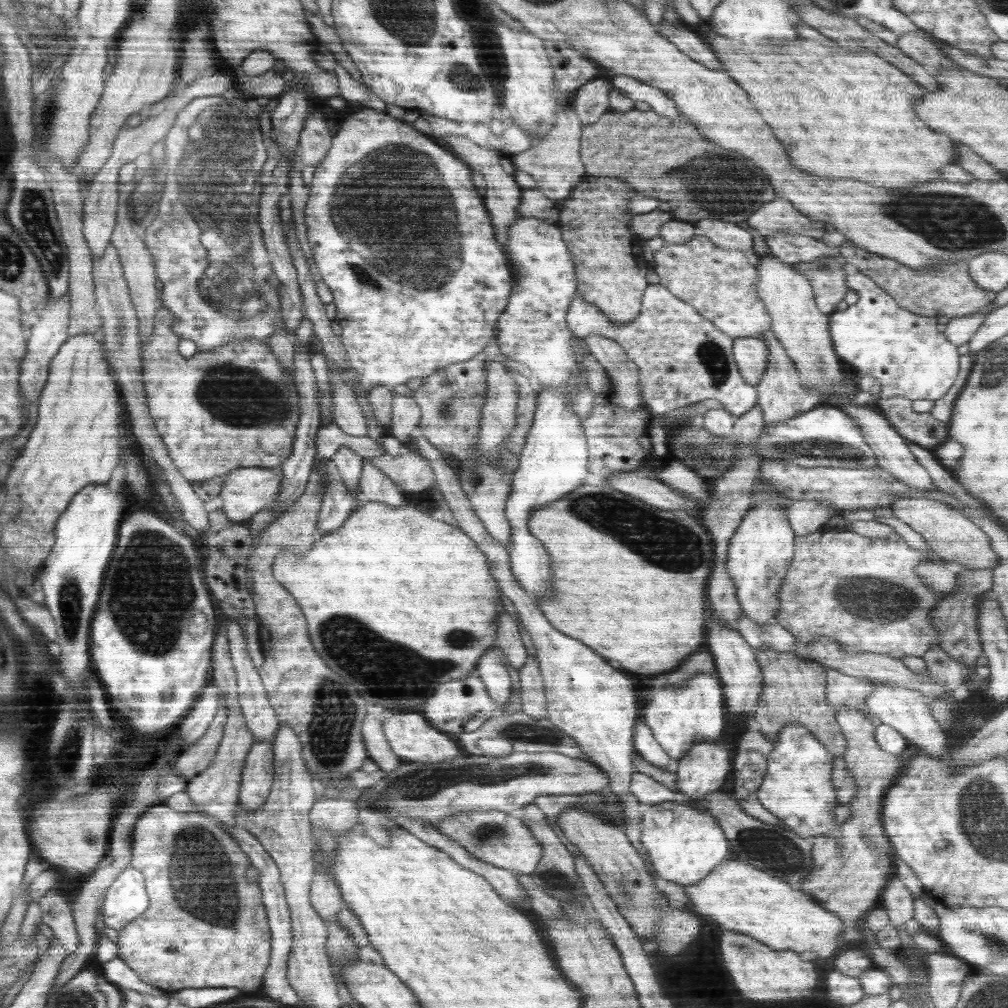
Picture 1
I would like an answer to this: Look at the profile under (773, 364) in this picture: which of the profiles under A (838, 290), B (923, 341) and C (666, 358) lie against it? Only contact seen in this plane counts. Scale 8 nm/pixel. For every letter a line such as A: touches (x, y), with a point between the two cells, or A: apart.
A: apart
B: apart
C: touches (756, 394)

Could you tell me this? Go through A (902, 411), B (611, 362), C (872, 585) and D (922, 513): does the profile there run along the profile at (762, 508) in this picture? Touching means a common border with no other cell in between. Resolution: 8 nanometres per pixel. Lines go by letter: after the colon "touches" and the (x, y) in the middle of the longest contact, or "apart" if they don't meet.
A: apart
B: apart
C: touches (782, 580)
D: apart

